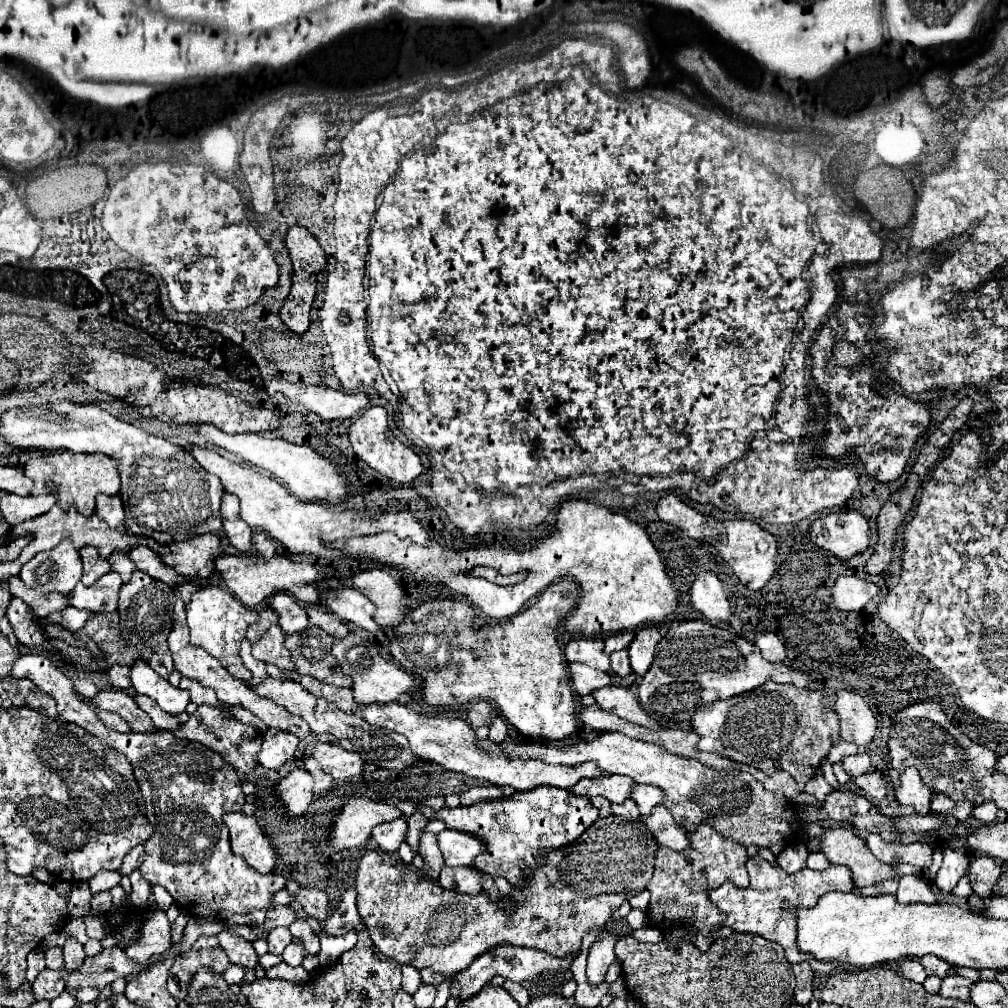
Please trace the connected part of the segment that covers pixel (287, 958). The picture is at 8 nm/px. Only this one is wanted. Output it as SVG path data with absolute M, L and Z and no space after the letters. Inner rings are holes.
M292 940L292 944L288 944L286 950L282 952L282 958L290 966L300 966L302 964L302 958L304 958L304 946L302 946L302 942Z

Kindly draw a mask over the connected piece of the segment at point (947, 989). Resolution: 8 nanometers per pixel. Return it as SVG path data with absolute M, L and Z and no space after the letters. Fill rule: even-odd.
M946 976L940 986L940 996L944 998L958 998L958 1000L970 1000L970 978L960 978L960 976Z

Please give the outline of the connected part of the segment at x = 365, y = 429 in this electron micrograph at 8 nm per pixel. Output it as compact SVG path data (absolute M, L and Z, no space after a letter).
M374 406L374 408L362 412L360 418L356 418L352 422L352 426L348 428L348 438L350 438L350 444L358 458L362 458L370 468L374 468L378 474L382 474L394 482L400 482L400 484L412 482L422 472L420 458L390 432L388 420L386 420L386 410L382 406Z

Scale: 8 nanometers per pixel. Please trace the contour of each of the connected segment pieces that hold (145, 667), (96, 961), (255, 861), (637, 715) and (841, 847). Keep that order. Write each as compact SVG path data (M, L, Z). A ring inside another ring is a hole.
M136 660L130 670L130 682L136 692L150 696L158 702L158 706L168 714L180 714L190 702L190 696L186 690L174 688L168 684L162 676L158 676L146 660Z
M118 946L106 948L106 950L102 950L102 952L96 954L96 956L86 956L84 964L82 964L80 970L76 970L76 972L66 972L66 970L56 970L56 972L52 972L52 970L42 970L42 972L38 974L38 978L36 978L36 982L32 984L32 992L34 992L36 1000L54 1000L54 998L58 998L62 992L70 992L72 996L76 996L78 1002L94 1002L94 1000L100 996L100 992L102 992L108 984L112 984L116 978L124 978L124 976L128 976L128 974L132 974L132 972L140 972L140 970L148 968L148 964L152 964L152 962L156 962L156 960L162 960L164 956L166 956L166 952L164 952L164 954L158 954L158 956L152 956L146 964L136 964L136 962L132 962L132 960L126 956L126 952L120 950Z
M224 814L224 824L230 832L230 846L236 856L242 856L248 866L260 874L270 874L278 864L276 850L268 844L268 838L262 834L254 816Z
M604 686L598 688L596 692L592 692L592 696L596 698L596 704L606 710L612 712L632 724L644 726L644 728L660 728L660 724L656 720L652 720L638 704L638 698L634 696L634 692L630 688L622 688L622 686Z
M850 828L826 830L820 836L820 850L826 854L830 864L842 864L850 868L856 888L872 886L884 882L886 878L896 878L896 870L890 864L880 864L876 856L868 852L866 842Z

